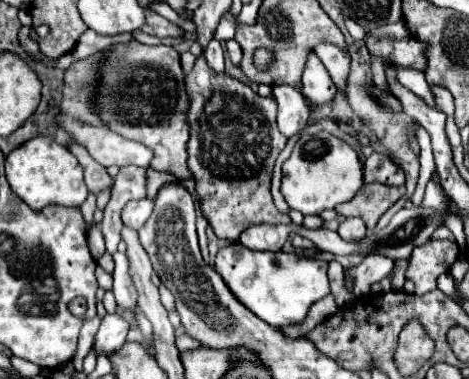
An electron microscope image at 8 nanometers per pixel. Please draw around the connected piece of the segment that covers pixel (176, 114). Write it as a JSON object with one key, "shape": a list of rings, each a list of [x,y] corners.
{"shape":[[[137,41],[117,45],[103,67],[99,95],[99,117],[109,125],[109,129],[153,149],[155,157],[151,169],[173,173],[177,179],[193,179],[193,173],[187,167],[187,105],[191,99],[185,87],[179,53],[173,47],[151,47]]]}

